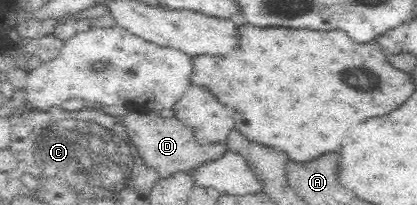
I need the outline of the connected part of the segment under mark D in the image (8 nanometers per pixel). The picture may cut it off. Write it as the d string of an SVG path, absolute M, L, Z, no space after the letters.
M129 110L121 119L127 135L139 150L139 155L144 159L145 164L152 167L161 178L168 178L175 172L191 174L199 166L219 159L229 151L227 142L200 144L193 129L176 117L161 117L159 112L155 111Z

